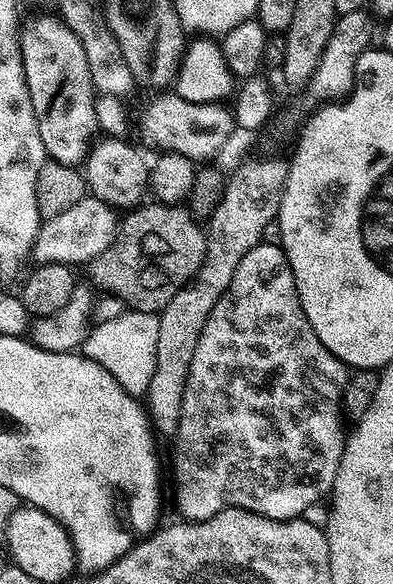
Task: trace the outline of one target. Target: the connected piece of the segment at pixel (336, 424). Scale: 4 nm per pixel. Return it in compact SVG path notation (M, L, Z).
M261 243L253 250L249 250L249 254L245 254L245 258L237 262L237 271L233 273L233 282L229 282L229 290L225 290L217 306L213 306L205 322L205 330L201 330L201 338L197 338L197 350L193 350L193 362L189 362L189 378L185 382L179 428L173 437L175 457L171 460L171 468L175 471L175 504L183 515L180 517L187 522L208 520L223 508L244 508L270 520L293 520L302 517L303 511L312 504L322 501L330 493L337 478L337 470L341 466L345 431L343 432L339 416L341 417L341 401L348 377L347 365L341 363L323 345L321 338L317 338L313 326L309 326L309 318L305 318L305 310L295 289L293 270L282 247L277 244Z

